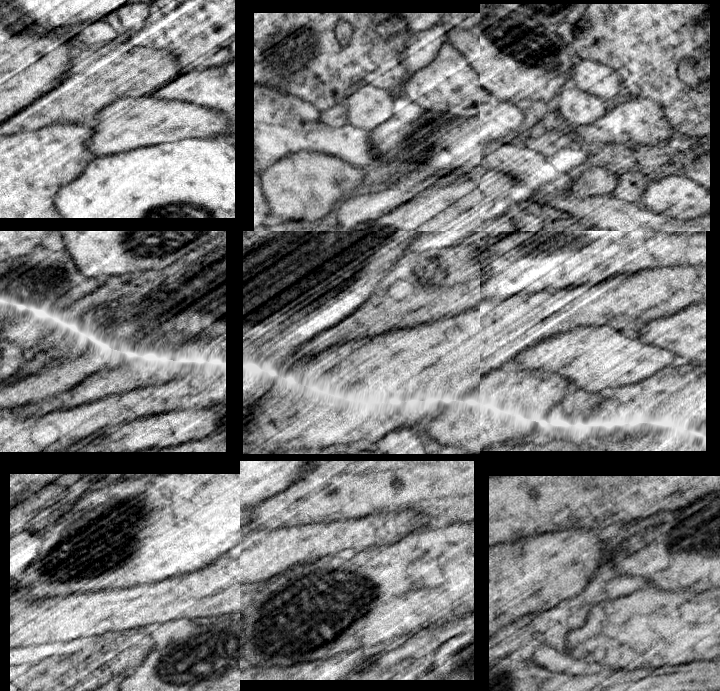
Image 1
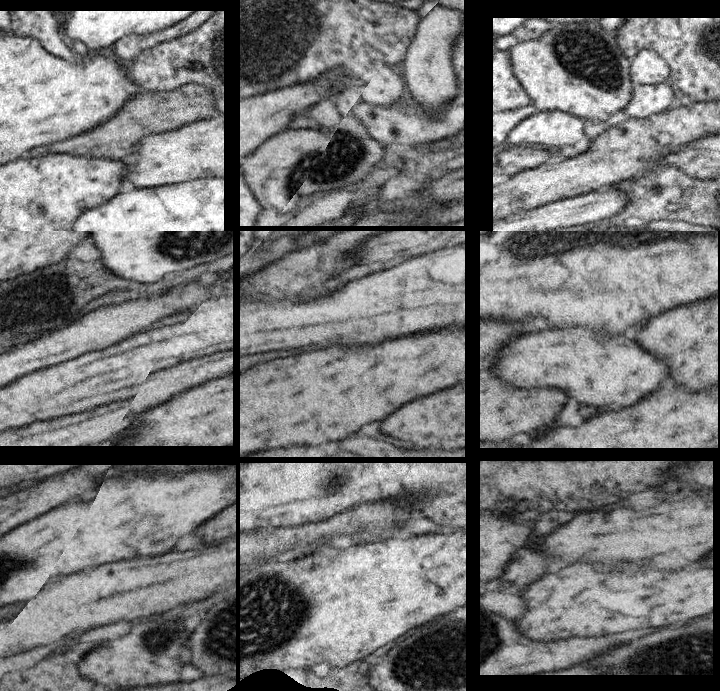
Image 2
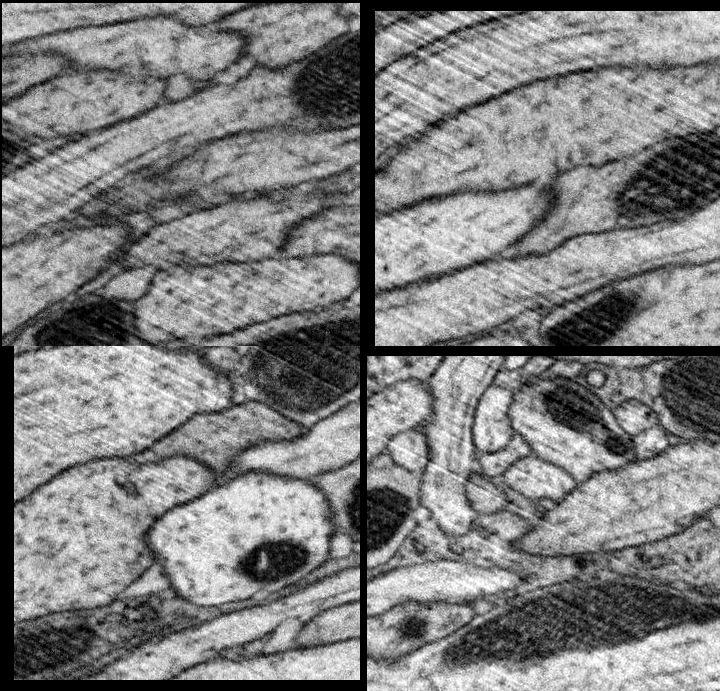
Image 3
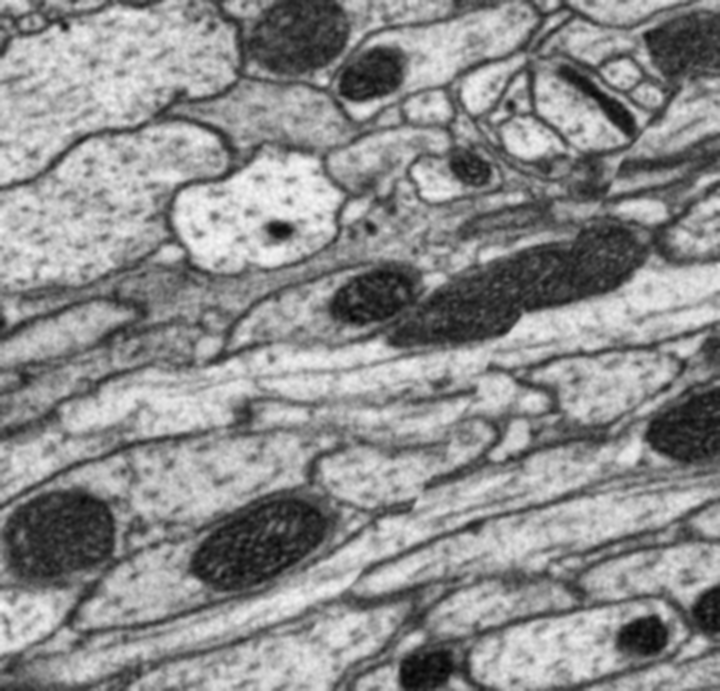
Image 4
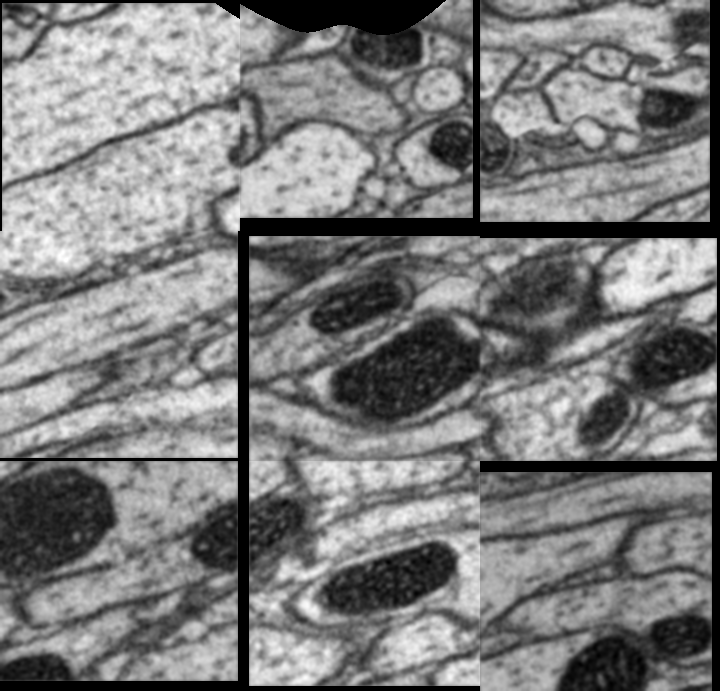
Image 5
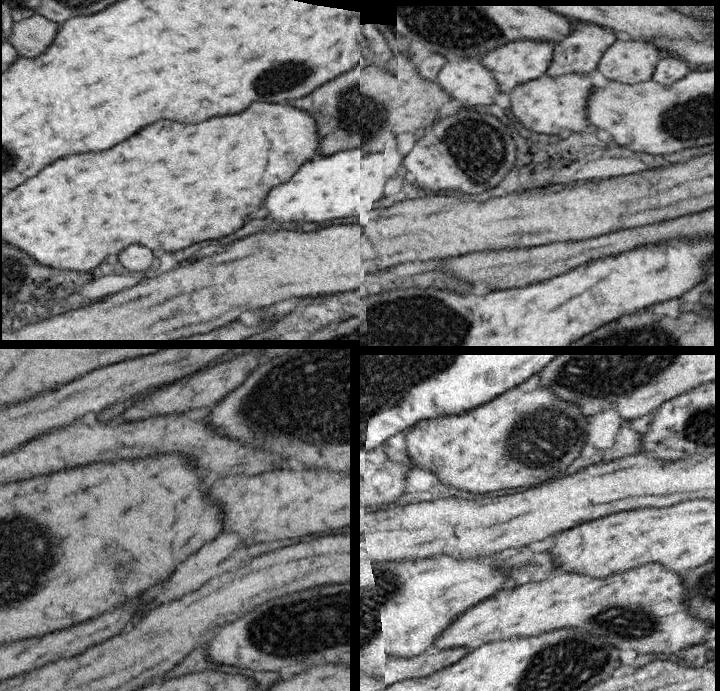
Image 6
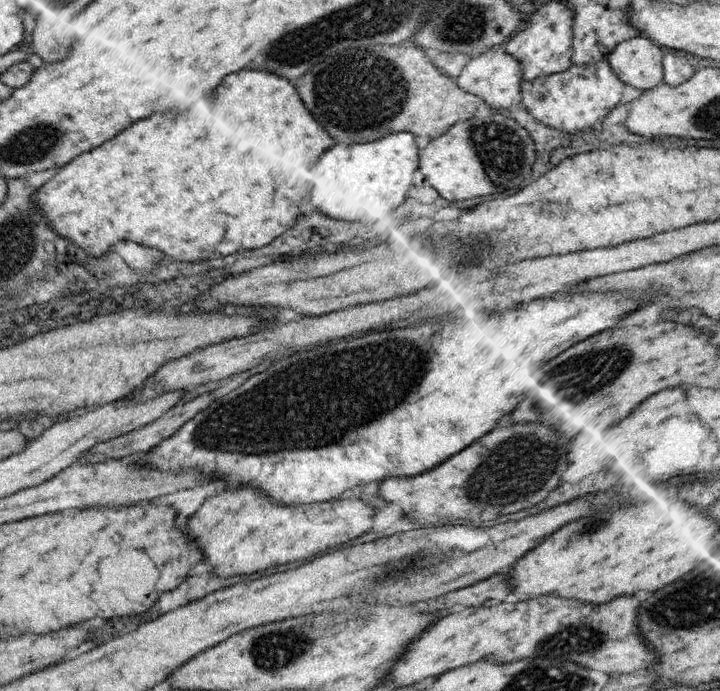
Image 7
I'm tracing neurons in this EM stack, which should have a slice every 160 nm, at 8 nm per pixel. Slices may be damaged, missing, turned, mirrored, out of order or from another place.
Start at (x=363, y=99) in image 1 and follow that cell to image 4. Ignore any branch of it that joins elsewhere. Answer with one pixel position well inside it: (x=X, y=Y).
(x=434, y=108)

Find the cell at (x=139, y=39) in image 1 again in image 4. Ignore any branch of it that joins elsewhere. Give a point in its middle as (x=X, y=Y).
(x=301, y=34)

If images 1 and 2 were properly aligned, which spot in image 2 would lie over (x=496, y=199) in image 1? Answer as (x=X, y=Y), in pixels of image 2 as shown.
(x=537, y=203)

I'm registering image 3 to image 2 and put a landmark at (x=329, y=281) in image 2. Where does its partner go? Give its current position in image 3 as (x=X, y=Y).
(x=353, y=630)

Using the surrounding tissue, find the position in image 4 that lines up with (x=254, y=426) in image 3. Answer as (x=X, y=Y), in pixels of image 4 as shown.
(x=231, y=104)

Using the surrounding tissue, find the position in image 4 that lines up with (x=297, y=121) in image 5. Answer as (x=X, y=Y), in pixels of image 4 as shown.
(x=305, y=140)

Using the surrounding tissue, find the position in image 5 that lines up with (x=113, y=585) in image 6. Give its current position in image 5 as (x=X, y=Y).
(x=127, y=555)

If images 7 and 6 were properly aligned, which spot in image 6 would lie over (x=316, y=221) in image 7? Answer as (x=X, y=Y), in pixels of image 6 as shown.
(x=303, y=214)

